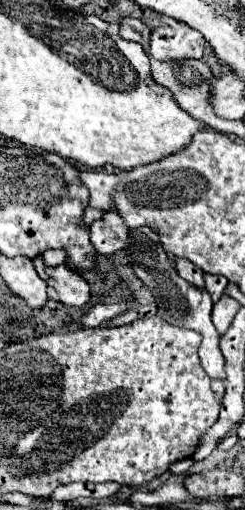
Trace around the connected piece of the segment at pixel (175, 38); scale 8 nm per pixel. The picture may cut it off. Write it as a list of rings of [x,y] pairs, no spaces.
[[[178,23],[178,27],[158,27],[152,31],[150,53],[154,59],[202,59],[206,39],[192,27]]]

